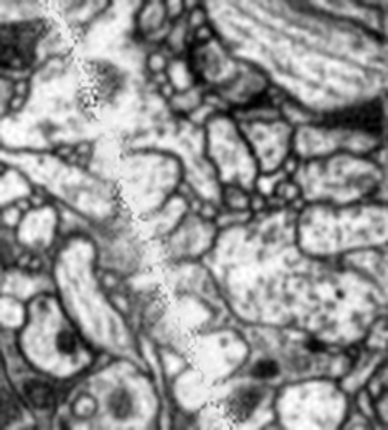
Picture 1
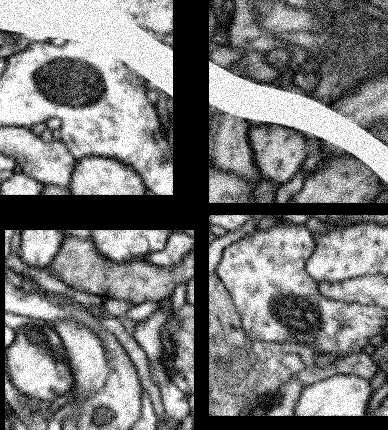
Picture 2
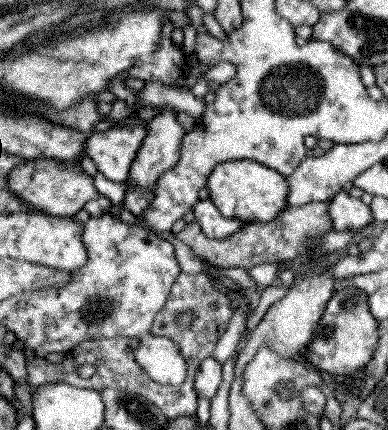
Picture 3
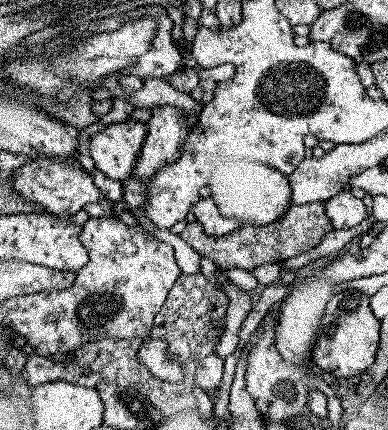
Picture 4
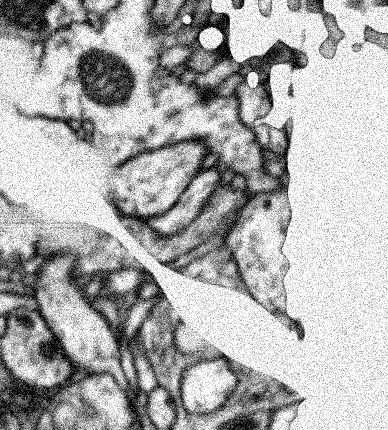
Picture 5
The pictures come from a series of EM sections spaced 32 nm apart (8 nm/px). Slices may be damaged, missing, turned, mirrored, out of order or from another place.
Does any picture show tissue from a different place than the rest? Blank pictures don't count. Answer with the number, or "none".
none

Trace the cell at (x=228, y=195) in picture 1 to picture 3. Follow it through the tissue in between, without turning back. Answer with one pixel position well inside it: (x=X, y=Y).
(x=135, y=200)

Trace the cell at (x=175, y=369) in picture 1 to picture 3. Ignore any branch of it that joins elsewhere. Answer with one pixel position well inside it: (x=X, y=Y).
(x=225, y=347)

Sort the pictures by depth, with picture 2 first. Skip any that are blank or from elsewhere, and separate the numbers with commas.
2, 4, 3, 5, 1

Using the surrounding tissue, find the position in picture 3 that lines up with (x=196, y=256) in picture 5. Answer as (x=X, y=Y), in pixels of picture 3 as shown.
(x=201, y=270)

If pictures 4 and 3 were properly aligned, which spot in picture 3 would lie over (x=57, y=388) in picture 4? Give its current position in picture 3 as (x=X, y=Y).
(x=57, y=388)

